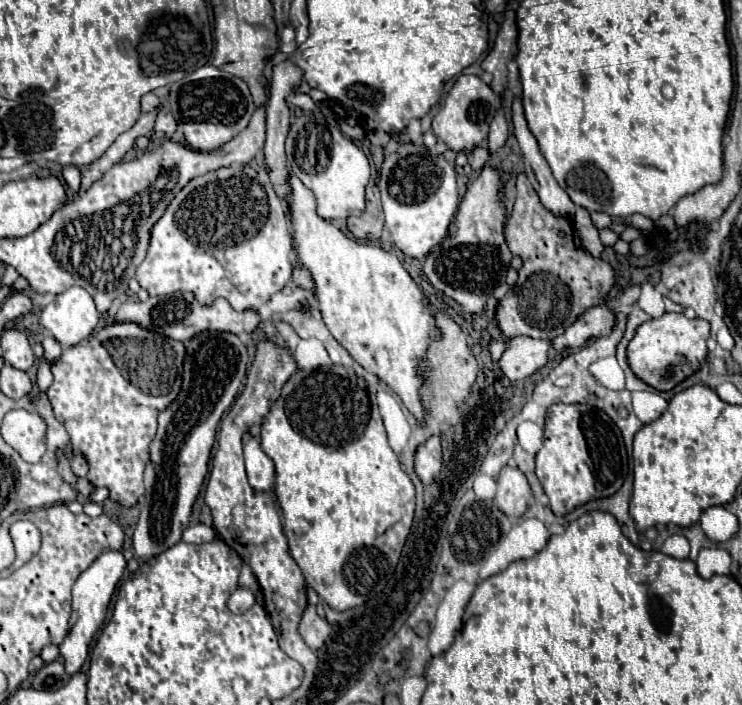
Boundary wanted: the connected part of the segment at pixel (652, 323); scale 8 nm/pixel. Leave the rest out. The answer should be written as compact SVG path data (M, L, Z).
M667 312L661 318L643 322L633 340L627 346L627 362L631 370L649 386L657 390L671 390L675 384L689 378L703 360L707 358L707 338L709 322L701 318L689 320L685 314Z

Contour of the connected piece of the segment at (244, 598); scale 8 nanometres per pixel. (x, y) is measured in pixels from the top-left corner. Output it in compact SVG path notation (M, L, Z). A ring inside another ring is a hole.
M237 588L237 590L229 596L229 602L227 602L227 606L229 606L229 610L231 610L233 614L243 614L243 612L247 612L253 604L255 604L255 596L253 596L249 590L243 590L243 588Z

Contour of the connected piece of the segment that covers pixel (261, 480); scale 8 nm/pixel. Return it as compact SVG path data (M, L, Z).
M251 438L245 442L245 468L249 484L255 490L269 490L275 482L275 464L273 460L263 452L261 440Z

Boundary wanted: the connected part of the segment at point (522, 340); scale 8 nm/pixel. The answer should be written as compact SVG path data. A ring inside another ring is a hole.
M515 336L507 342L507 350L503 352L499 360L499 368L503 376L507 376L511 382L525 380L533 372L545 366L547 352L551 342L547 340L535 340L529 336Z

